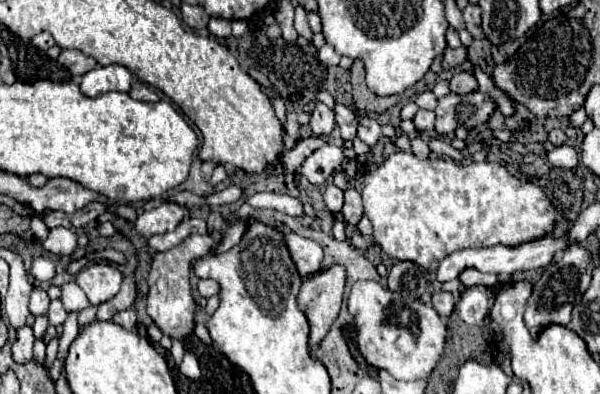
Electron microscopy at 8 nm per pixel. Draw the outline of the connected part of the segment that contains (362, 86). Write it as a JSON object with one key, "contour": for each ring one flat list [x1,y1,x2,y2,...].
{"contour":[[360,59,354,61,354,65,350,67,350,81,352,81,352,89,354,89,354,107,360,113,384,113,386,109,390,109,396,103,402,103,404,99,408,99,412,95,414,89,408,89,400,95,390,95,390,97,378,97,374,95,364,81,364,63]]}

